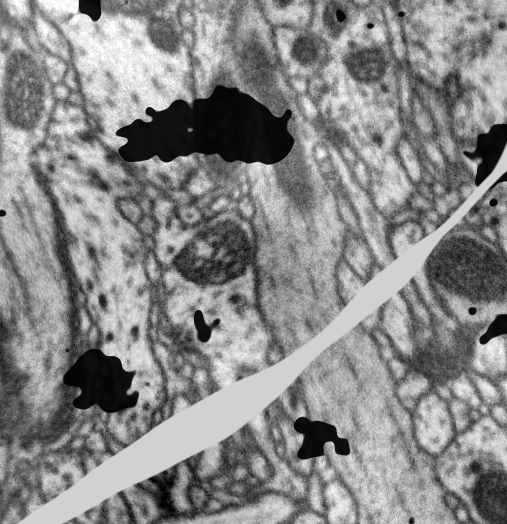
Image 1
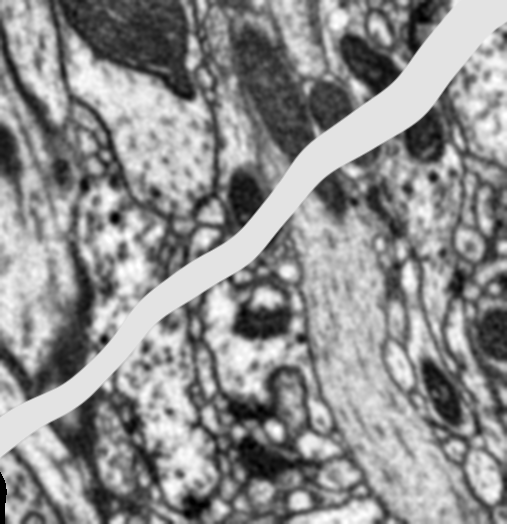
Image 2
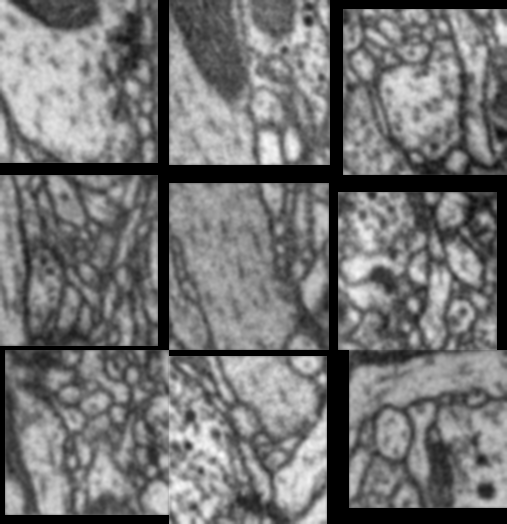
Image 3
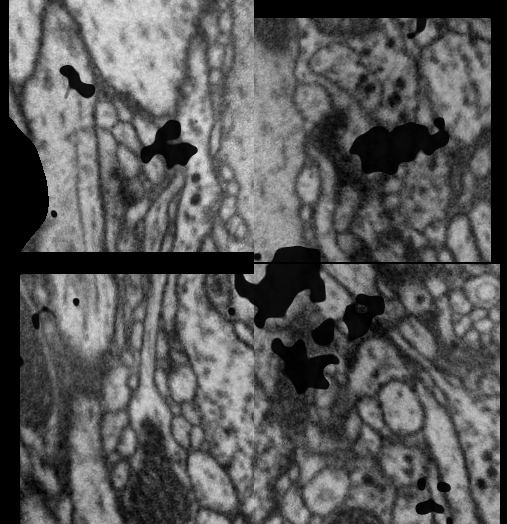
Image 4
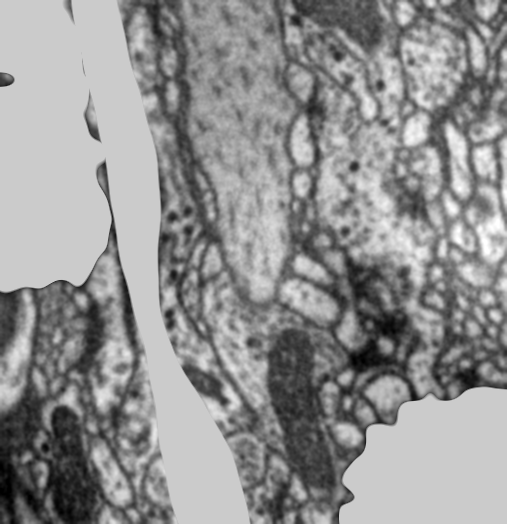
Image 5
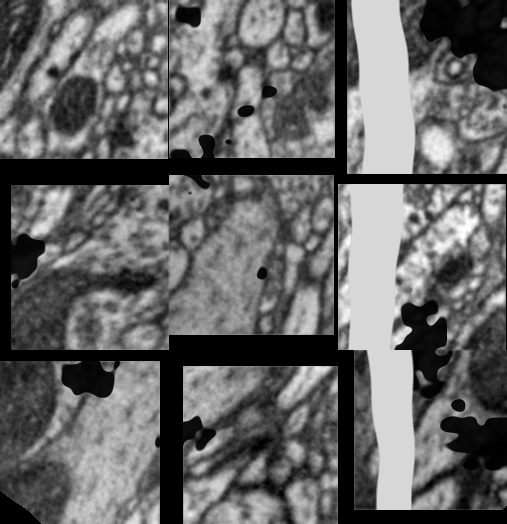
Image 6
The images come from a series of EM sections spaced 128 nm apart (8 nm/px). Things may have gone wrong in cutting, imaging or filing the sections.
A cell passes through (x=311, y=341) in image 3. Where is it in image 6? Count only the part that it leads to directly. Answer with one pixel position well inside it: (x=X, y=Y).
(x=251, y=150)

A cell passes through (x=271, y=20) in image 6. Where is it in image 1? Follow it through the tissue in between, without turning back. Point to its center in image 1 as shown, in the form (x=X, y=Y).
(x=432, y=420)

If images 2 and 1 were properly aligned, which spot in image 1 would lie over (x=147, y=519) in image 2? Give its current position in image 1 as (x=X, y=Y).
(x=88, y=443)

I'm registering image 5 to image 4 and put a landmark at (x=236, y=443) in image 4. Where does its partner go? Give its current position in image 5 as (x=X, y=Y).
(x=150, y=451)

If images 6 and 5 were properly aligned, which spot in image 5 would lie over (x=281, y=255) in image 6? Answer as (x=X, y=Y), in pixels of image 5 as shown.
(x=211, y=236)

